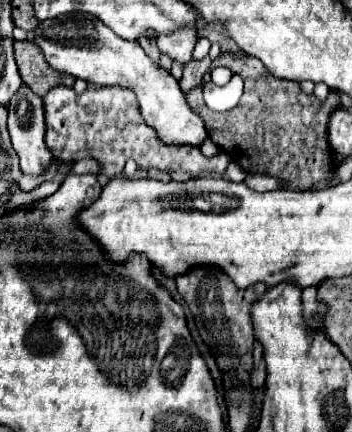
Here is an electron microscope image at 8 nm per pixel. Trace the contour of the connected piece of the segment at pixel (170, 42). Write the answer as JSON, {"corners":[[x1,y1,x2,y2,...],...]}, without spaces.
{"corners":[[181,28,173,34,157,36,157,48,161,54,167,54,171,60,179,64,187,64,193,54,193,46,197,42,197,32,191,28]]}

